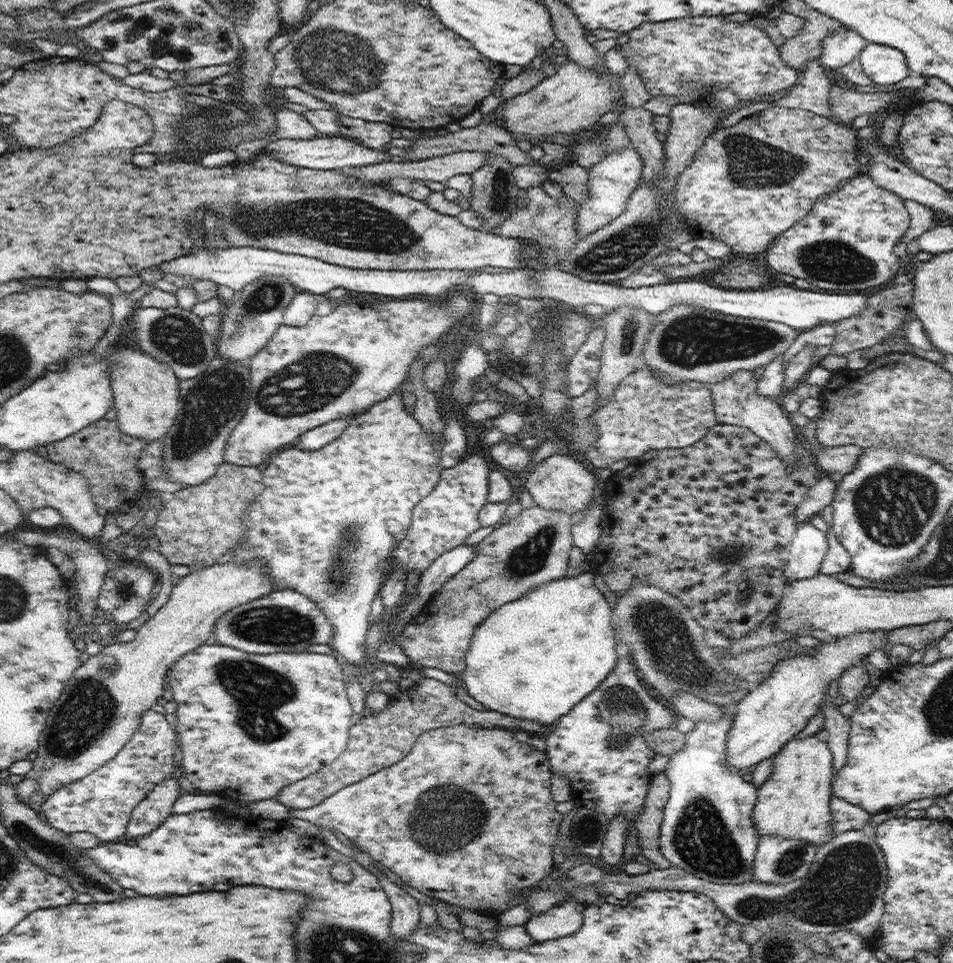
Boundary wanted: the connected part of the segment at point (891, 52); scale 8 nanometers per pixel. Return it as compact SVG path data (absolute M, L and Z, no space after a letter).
M868 42L858 58L863 71L874 83L894 85L912 75L904 54L891 46Z

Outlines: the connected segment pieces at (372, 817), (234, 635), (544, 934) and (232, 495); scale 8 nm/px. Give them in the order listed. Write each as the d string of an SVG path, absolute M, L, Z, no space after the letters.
M457 724L452 727L438 728L422 733L414 744L412 751L398 762L376 772L358 782L342 788L326 800L310 809L292 809L292 817L308 820L316 826L322 826L333 832L344 834L348 840L361 846L373 860L377 860L382 866L389 868L394 876L404 880L406 885L412 886L439 901L447 902L456 906L466 906L469 909L476 909L478 913L498 916L501 912L508 910L508 903L520 894L522 890L529 887L537 888L539 881L546 879L553 874L555 869L552 860L553 847L557 842L559 828L563 814L556 810L557 803L551 794L551 772L552 766L545 752L536 750L530 744L523 744L516 739L515 732L505 729L472 729L465 724Z
M290 588L272 592L226 611L215 624L211 641L239 648L250 654L296 652L312 644L330 644L334 629L326 615L307 596Z
M562 902L546 912L533 914L525 925L527 933L537 942L556 940L578 932L583 925L583 910L586 905L581 902Z
M232 463L219 465L216 474L199 485L185 486L167 497L162 510L157 514L154 535L160 542L159 551L170 564L186 564L192 568L212 566L244 537L241 523L249 511L251 502L262 492L262 472L256 467L238 466Z

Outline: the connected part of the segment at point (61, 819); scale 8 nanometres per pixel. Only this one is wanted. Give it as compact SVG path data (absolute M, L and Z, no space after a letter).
M144 711L141 725L118 755L88 776L63 786L42 804L41 812L52 828L66 834L90 832L102 844L124 840L132 811L168 775L174 772L177 731L164 715Z

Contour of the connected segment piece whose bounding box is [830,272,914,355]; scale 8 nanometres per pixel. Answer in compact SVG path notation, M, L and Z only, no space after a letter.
M898 272L893 278L888 280L888 286L884 290L878 290L872 294L864 307L864 312L858 316L850 316L834 324L836 335L834 343L830 344L835 355L848 355L852 351L866 349L870 346L876 346L884 341L884 338L898 332L900 328L913 317L913 280L910 280L905 274Z

